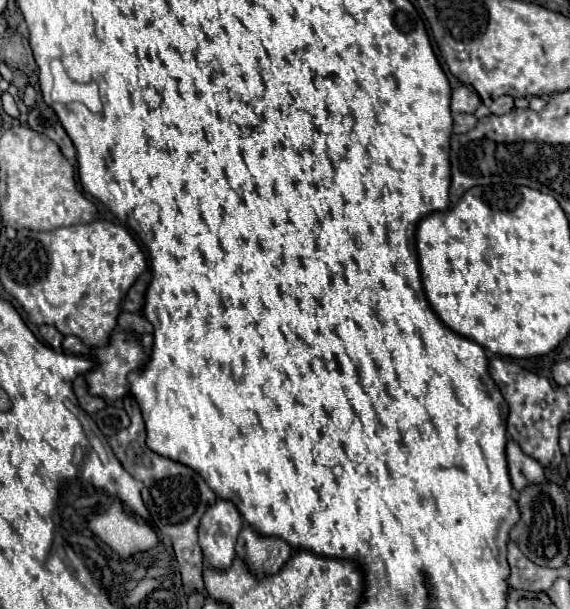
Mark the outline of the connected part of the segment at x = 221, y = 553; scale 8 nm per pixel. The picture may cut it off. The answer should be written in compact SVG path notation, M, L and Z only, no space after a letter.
M217 499L201 517L199 545L205 559L215 569L227 569L235 557L235 541L243 527L243 517L235 503Z

